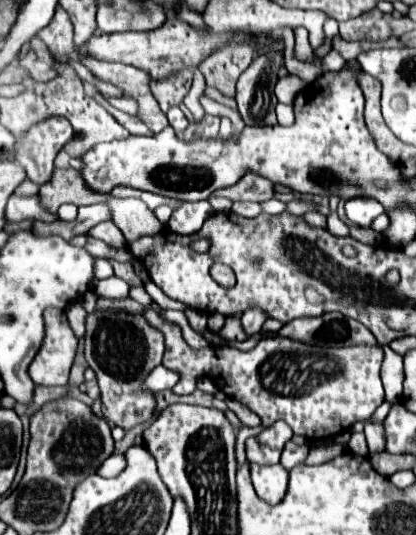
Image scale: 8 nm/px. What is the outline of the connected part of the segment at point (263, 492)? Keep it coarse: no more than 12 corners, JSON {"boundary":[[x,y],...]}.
{"boundary":[[251,464],[251,482],[275,506],[287,494],[289,472],[281,464]]}

